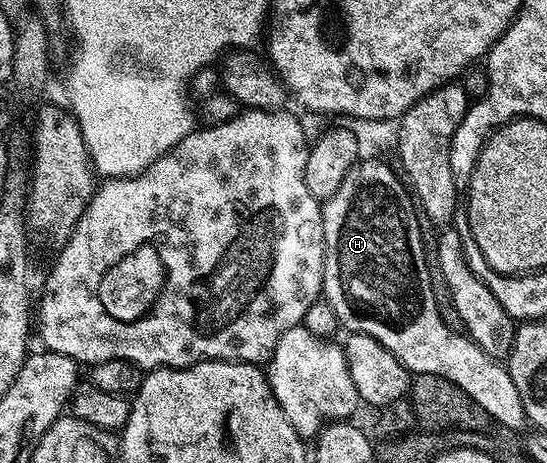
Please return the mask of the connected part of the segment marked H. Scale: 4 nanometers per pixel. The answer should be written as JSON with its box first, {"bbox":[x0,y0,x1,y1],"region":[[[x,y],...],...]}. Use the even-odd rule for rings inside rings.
{"bbox":[321,158,527,429],"region":[[[380,158],[356,162],[334,195],[321,203],[321,224],[327,248],[325,272],[321,275],[325,302],[335,309],[338,324],[346,332],[375,337],[375,341],[384,345],[414,376],[438,375],[441,378],[438,380],[459,385],[467,397],[487,409],[495,423],[521,429],[527,423],[525,410],[523,401],[519,401],[519,389],[515,389],[515,381],[509,376],[508,366],[483,353],[468,335],[443,325],[442,308],[437,308],[437,299],[433,296],[433,279],[429,276],[431,263],[425,260],[422,220],[414,196],[402,176],[398,172],[397,176],[383,162]]]}

